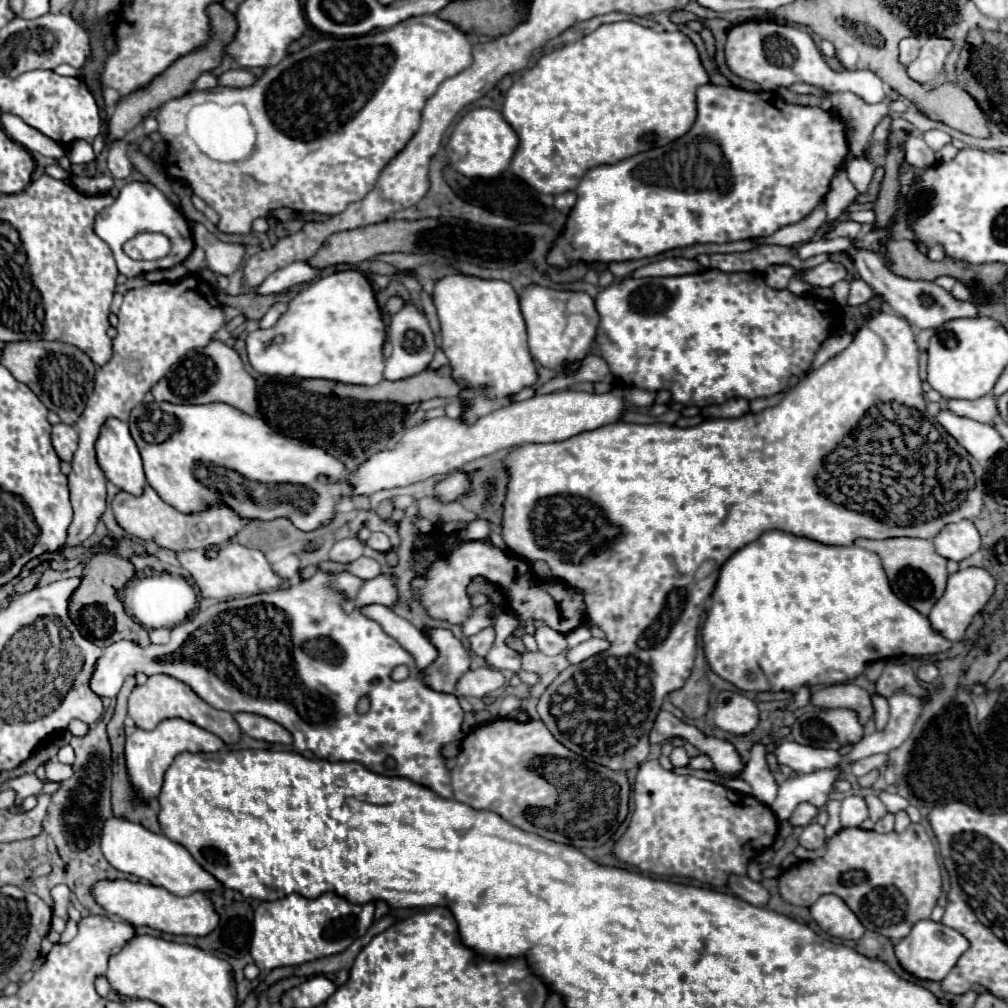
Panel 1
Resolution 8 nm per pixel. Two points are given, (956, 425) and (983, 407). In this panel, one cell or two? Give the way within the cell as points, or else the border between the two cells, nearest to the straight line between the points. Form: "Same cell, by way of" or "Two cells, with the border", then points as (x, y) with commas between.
Two cells, with the border (945, 405), (947, 409), (950, 409), (954, 414), (957, 414), (958, 416), (971, 418), (976, 422), (983, 422), (984, 424), (994, 426)

